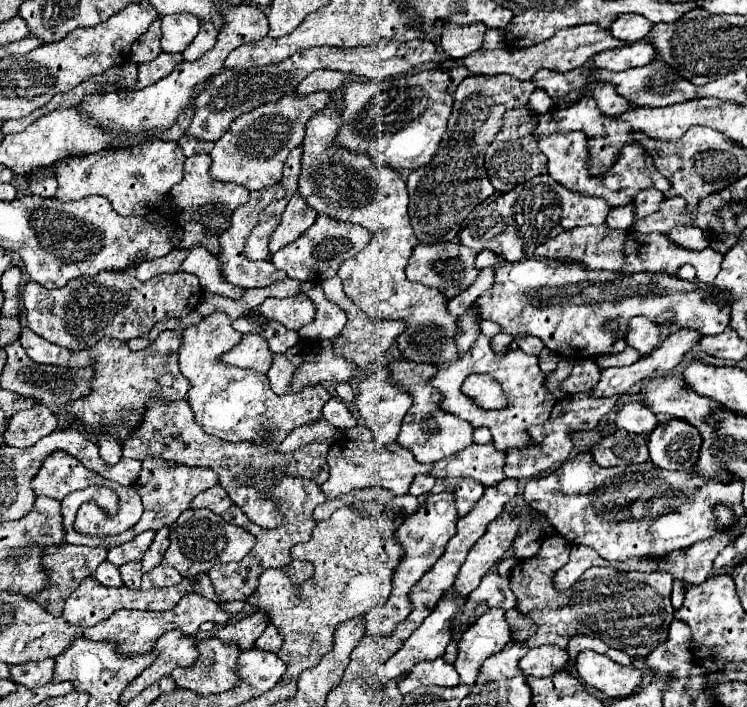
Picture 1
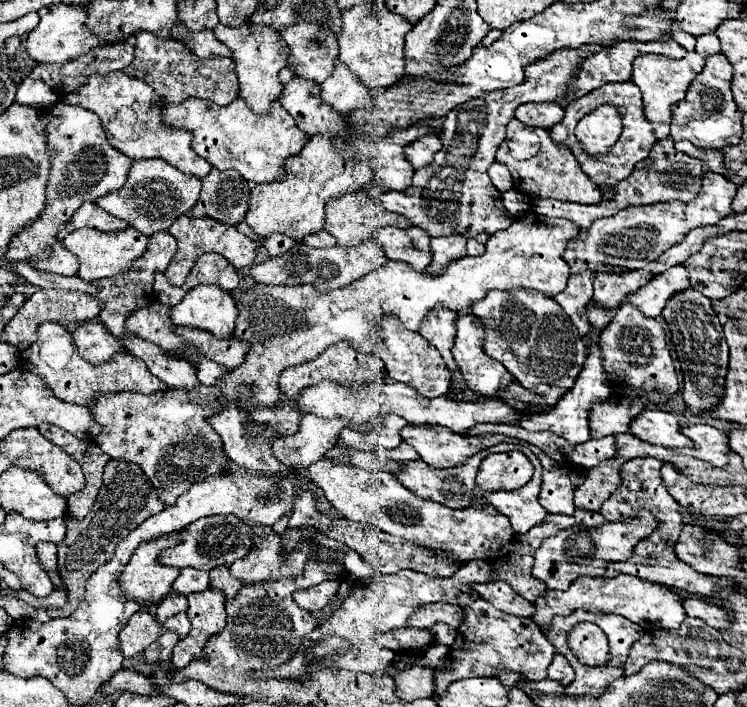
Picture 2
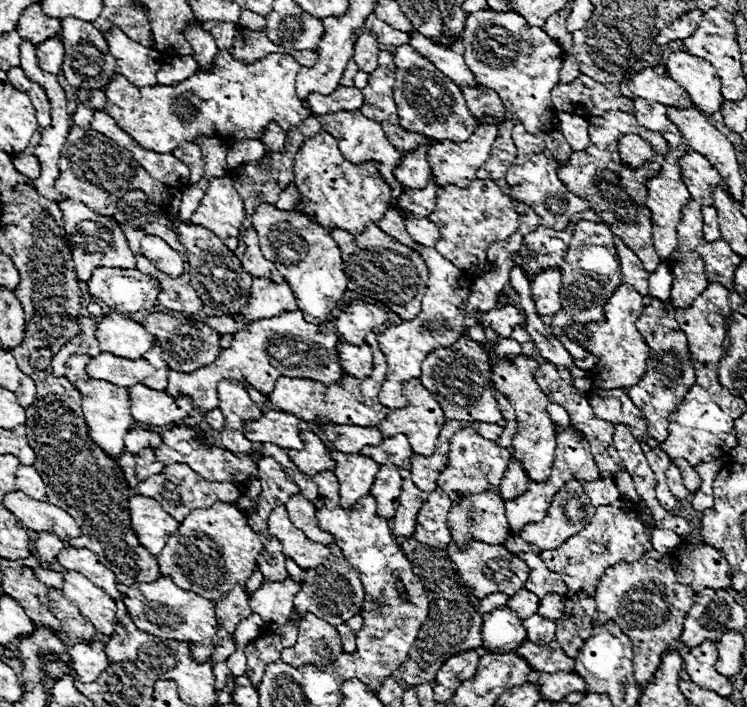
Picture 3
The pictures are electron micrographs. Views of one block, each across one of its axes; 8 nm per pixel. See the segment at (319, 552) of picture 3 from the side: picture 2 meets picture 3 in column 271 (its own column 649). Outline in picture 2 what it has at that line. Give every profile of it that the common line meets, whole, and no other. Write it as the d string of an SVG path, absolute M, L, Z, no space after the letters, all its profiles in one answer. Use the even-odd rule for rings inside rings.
M640 510L632 522L608 522L596 528L574 524L570 530L564 530L542 542L542 546L534 552L532 576L542 580L550 590L568 590L576 578L602 576L608 562L626 560L632 554L636 542L648 536L656 526L656 518L646 510Z

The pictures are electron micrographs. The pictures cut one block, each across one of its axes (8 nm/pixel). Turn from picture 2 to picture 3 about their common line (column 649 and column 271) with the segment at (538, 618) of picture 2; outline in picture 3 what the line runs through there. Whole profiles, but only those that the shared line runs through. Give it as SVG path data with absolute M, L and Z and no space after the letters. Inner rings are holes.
M290 578L284 582L262 584L252 596L250 606L252 612L258 614L268 626L282 626L290 618L292 598L300 592L300 584L294 584Z

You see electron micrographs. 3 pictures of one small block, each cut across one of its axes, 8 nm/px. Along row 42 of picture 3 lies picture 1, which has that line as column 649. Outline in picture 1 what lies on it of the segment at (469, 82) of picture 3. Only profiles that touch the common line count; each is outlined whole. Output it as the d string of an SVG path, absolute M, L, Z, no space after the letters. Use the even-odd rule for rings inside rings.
M626 402L618 406L618 418L616 418L616 428L624 428L628 432L634 432L638 436L648 436L656 428L658 420L654 412L650 412L644 404L640 402Z

